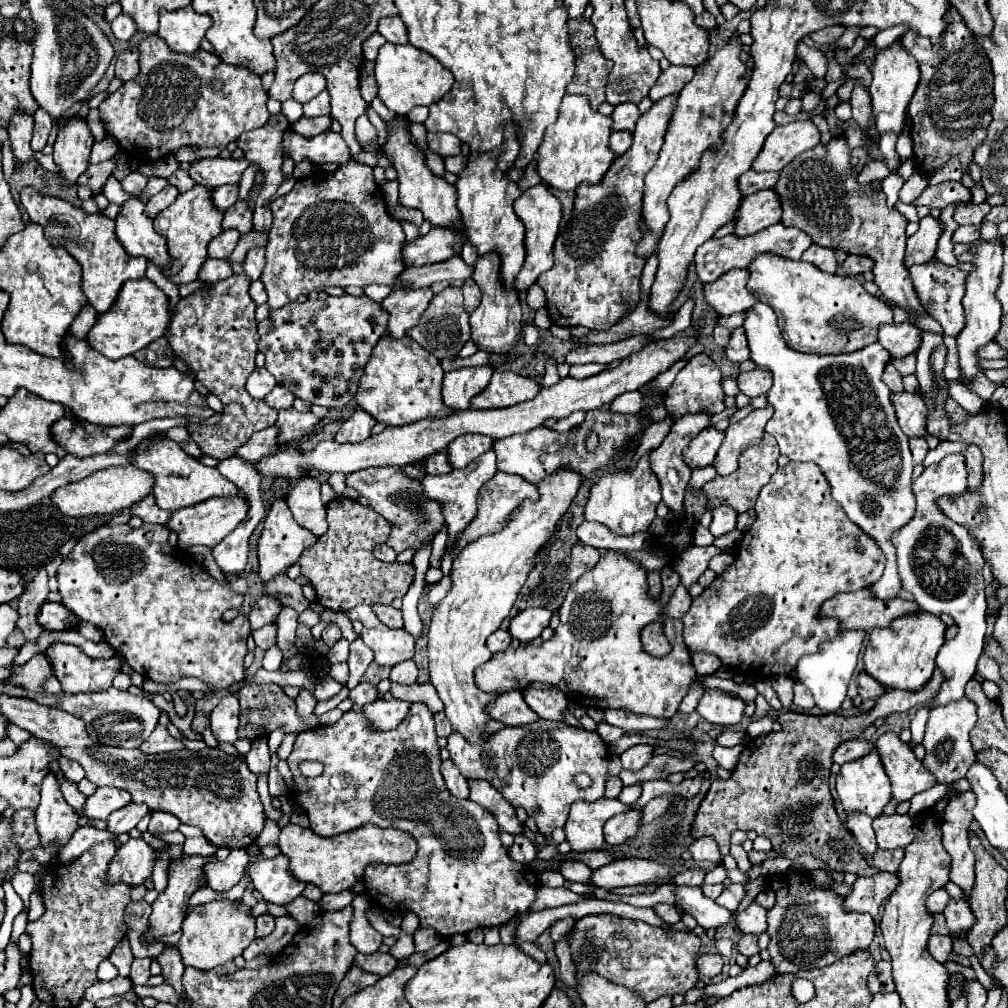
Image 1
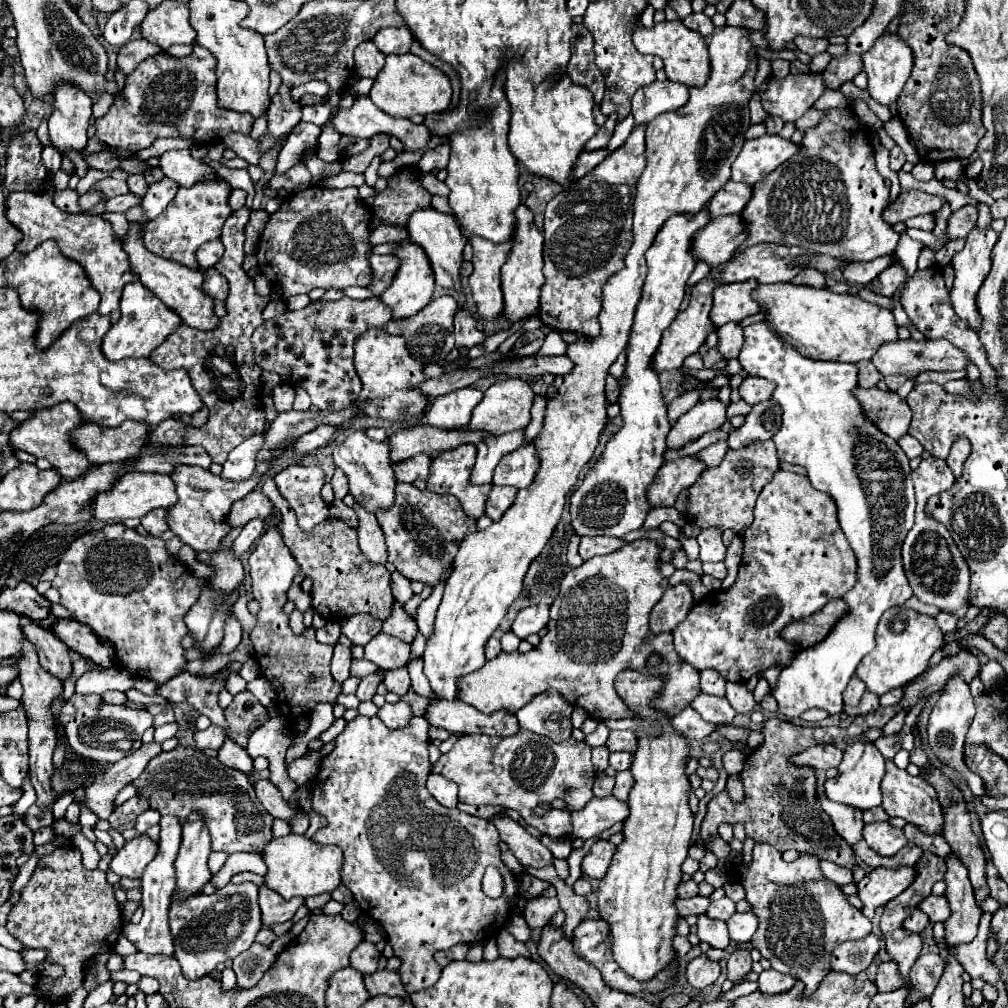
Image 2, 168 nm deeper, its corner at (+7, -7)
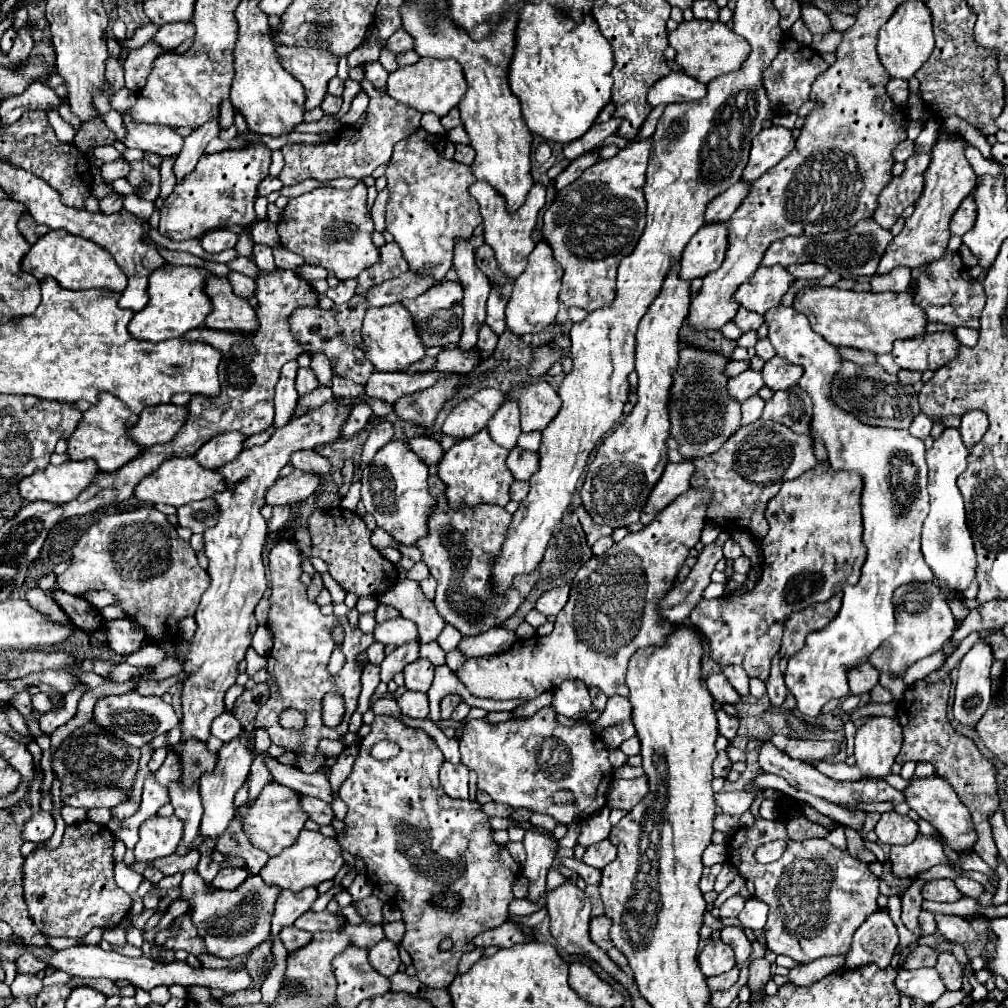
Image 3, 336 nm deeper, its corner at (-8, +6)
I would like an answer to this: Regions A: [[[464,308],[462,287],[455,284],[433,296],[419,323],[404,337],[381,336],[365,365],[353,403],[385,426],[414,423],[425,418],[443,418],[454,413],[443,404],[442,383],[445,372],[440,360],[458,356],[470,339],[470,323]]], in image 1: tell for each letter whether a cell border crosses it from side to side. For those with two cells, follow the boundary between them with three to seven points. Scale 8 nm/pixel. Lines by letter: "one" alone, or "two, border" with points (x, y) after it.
A: two, border (405, 334), (416, 340), (439, 360)

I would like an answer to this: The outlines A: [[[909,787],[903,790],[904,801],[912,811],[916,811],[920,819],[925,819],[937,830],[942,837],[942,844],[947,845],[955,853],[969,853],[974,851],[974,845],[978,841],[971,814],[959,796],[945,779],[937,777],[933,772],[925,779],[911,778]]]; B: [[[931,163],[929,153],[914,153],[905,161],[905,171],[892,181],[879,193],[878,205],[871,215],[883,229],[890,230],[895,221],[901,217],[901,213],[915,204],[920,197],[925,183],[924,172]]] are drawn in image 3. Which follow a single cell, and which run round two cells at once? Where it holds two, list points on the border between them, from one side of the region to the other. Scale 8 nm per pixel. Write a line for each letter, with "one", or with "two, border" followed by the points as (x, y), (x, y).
A: one
B: one

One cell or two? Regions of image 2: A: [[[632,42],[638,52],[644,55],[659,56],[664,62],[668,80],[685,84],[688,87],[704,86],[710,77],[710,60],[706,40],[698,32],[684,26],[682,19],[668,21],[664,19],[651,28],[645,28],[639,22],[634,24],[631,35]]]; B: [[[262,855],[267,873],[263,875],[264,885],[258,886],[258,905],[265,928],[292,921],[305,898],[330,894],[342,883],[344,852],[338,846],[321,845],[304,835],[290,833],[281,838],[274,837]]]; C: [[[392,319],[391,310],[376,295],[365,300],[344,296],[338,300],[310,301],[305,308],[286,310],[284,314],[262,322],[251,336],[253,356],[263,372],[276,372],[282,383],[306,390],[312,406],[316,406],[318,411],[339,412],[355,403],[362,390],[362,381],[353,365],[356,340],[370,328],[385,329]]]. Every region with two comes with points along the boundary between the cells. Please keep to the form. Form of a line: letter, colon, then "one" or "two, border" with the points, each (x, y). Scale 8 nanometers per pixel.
A: one
B: two, border (264, 885), (273, 889), (285, 899), (293, 896), (304, 898)
C: one

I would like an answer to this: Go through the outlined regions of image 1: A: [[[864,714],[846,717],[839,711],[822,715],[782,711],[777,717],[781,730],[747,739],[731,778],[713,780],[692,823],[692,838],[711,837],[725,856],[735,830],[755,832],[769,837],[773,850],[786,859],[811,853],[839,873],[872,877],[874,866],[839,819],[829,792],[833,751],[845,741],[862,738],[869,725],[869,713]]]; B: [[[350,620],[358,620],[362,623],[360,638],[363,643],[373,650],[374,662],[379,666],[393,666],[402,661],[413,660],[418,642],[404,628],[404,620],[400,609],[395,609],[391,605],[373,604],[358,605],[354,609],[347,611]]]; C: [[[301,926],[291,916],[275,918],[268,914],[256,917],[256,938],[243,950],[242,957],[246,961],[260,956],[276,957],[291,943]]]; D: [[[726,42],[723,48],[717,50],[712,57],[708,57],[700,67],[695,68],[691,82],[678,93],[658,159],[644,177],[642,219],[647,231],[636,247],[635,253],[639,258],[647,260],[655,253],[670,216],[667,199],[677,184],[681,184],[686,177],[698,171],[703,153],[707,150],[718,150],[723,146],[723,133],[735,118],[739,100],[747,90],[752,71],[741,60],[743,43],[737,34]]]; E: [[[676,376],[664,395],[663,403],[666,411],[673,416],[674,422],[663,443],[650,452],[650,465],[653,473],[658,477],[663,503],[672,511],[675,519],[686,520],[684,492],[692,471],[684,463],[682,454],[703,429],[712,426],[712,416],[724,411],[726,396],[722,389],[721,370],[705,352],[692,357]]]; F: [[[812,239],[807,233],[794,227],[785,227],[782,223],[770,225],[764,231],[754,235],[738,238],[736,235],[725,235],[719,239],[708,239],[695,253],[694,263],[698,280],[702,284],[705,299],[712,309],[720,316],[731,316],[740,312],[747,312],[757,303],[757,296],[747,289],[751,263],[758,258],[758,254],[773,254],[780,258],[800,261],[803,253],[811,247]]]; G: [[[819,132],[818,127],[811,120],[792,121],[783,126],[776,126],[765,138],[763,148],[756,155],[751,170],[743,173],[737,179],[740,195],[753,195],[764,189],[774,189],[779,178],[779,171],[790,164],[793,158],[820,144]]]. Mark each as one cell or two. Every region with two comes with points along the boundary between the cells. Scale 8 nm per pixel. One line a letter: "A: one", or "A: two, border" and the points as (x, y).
A: one
B: two, border (372, 606), (371, 608), (376, 616), (386, 626), (390, 628), (403, 628)
C: two, border (276, 918), (274, 920), (274, 929), (270, 933), (256, 938)
D: one
E: two, border (711, 416), (704, 409), (686, 412), (674, 420)
F: two, border (747, 269), (733, 268), (712, 282), (705, 283), (702, 286)
G: two, border (751, 170), (765, 171), (778, 172)

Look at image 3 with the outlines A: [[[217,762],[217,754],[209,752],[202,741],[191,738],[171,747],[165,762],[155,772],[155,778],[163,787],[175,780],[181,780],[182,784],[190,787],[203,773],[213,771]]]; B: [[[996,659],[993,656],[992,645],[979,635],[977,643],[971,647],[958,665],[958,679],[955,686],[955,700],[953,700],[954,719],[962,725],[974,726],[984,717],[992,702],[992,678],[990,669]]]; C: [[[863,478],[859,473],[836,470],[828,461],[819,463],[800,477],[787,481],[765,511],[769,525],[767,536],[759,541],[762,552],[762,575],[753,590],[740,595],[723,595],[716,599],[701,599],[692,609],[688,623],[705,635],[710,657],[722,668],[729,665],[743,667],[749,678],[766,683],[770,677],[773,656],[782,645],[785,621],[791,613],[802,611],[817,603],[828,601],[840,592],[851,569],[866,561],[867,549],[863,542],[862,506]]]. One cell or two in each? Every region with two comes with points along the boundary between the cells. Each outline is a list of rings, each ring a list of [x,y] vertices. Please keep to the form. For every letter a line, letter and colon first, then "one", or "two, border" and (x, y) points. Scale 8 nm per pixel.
A: two, border (171, 751), (179, 758), (181, 779)
B: one
C: one

